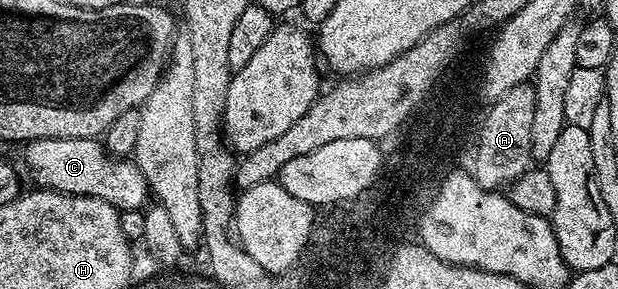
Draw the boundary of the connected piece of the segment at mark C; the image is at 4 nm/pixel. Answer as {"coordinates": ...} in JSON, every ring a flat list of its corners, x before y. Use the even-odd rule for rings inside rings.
{"coordinates":[[42,138,22,147,23,162,36,187,62,194,80,194,105,200,116,210,143,210,148,205,149,189,145,176,130,157,108,153,99,138]]}

